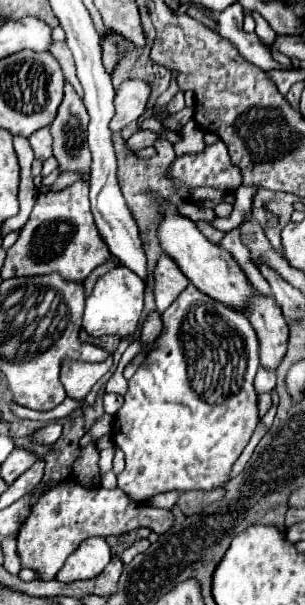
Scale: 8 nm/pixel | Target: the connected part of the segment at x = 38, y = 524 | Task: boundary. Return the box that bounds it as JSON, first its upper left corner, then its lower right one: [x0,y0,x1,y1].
[17,478,173,580]

